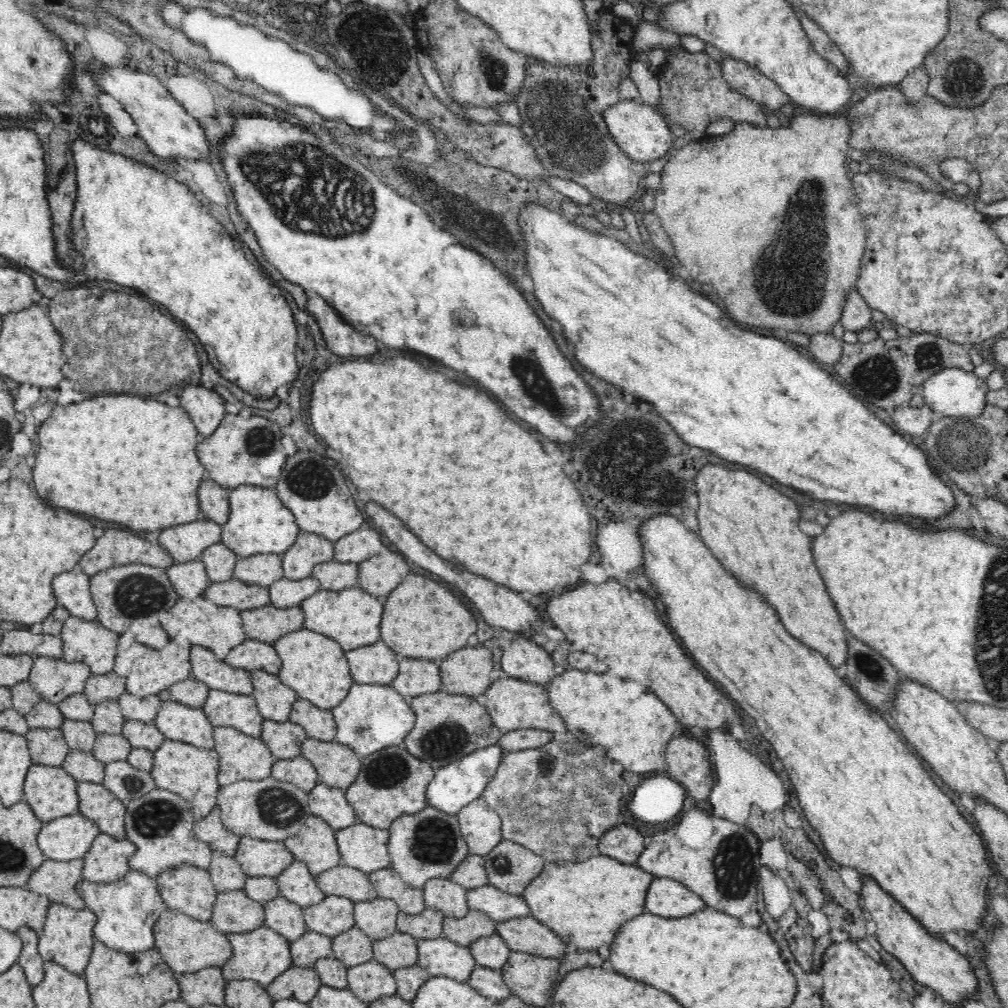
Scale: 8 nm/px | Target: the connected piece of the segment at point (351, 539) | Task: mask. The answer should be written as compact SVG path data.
M361 527L334 542L334 560L342 563L360 564L378 555L382 548L380 534L376 530Z

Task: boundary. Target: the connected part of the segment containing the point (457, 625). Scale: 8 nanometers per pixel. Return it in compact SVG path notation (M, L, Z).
M410 572L390 595L383 598L379 638L399 658L418 658L439 663L448 654L468 646L468 638L476 633L476 618L446 586L425 576Z

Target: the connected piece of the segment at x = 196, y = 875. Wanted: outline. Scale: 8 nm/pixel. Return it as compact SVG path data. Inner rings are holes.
M180 865L160 873L156 881L158 892L168 909L200 922L210 921L215 899L220 892L214 887L207 869Z

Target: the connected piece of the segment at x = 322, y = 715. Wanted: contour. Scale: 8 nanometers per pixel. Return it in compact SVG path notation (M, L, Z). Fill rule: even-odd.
M296 699L291 704L289 720L302 726L307 737L323 742L335 741L335 722L331 710L314 706L312 702Z

